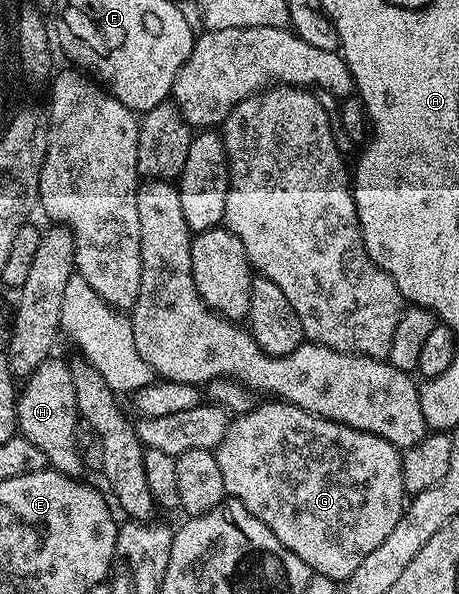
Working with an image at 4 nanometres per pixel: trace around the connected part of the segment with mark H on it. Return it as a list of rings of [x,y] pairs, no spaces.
[[[51,356],[24,379],[17,395],[17,429],[20,437],[31,440],[45,454],[52,469],[69,478],[80,479],[86,473],[77,444],[79,415],[75,400],[75,380],[70,363]]]

